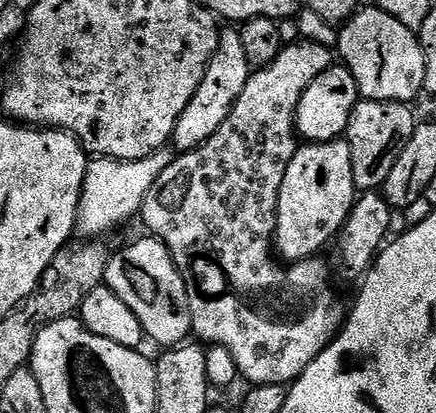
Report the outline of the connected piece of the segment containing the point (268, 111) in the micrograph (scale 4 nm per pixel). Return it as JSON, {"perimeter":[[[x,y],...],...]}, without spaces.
{"perimeter":[[[300,39],[294,45],[283,48],[277,55],[277,59],[273,59],[273,63],[256,68],[245,83],[245,91],[241,91],[241,95],[237,95],[237,103],[229,111],[225,123],[221,123],[221,127],[217,127],[217,131],[213,131],[211,138],[205,143],[201,143],[201,147],[180,152],[172,160],[171,165],[165,167],[165,171],[161,171],[157,183],[153,183],[153,187],[149,187],[149,191],[143,200],[141,218],[143,217],[144,223],[147,224],[146,232],[150,236],[156,237],[169,251],[169,255],[185,283],[185,291],[189,299],[189,311],[191,312],[192,334],[208,346],[220,345],[224,349],[220,350],[229,358],[230,364],[234,368],[236,365],[239,368],[240,375],[251,385],[277,383],[278,385],[290,386],[298,377],[306,374],[309,363],[313,363],[317,359],[317,355],[321,355],[321,351],[325,351],[325,347],[335,340],[345,320],[344,310],[339,310],[339,301],[335,298],[335,289],[331,286],[331,273],[327,270],[325,262],[319,261],[320,258],[314,256],[308,257],[305,261],[280,263],[273,252],[275,216],[277,215],[281,183],[285,179],[285,171],[289,167],[297,148],[295,131],[297,107],[301,103],[301,95],[305,95],[305,87],[309,87],[309,83],[313,83],[313,79],[317,79],[317,75],[321,75],[321,71],[325,71],[332,65],[333,53],[331,57],[330,52],[332,53],[332,50],[326,45],[318,45],[312,41]]]}

